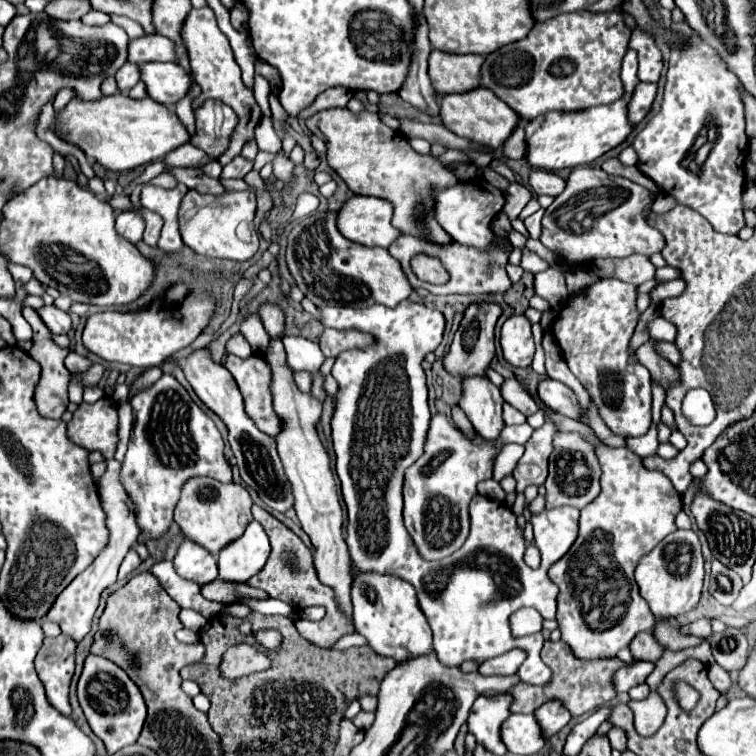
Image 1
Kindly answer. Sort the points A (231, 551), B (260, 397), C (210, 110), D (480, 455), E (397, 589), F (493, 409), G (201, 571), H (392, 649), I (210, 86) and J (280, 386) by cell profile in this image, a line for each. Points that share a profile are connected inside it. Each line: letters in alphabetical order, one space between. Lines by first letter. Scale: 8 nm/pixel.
A
B
C
D
E H
F
G
I
J

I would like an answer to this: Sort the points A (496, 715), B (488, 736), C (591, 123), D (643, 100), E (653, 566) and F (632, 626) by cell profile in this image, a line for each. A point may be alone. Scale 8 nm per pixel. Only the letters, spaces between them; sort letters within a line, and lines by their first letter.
A B
C
D
E
F

